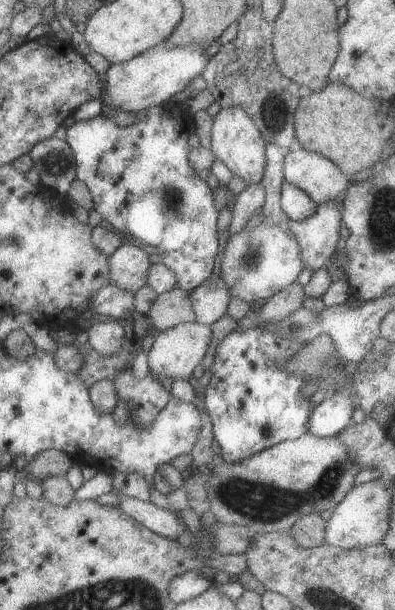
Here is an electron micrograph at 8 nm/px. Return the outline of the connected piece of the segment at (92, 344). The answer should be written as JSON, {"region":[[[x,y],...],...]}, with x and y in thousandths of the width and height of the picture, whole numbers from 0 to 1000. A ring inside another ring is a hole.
{"region":[[[276,523],[273,528],[235,530],[220,541],[225,569],[261,582],[291,582],[319,554],[319,534],[306,526]]]}

